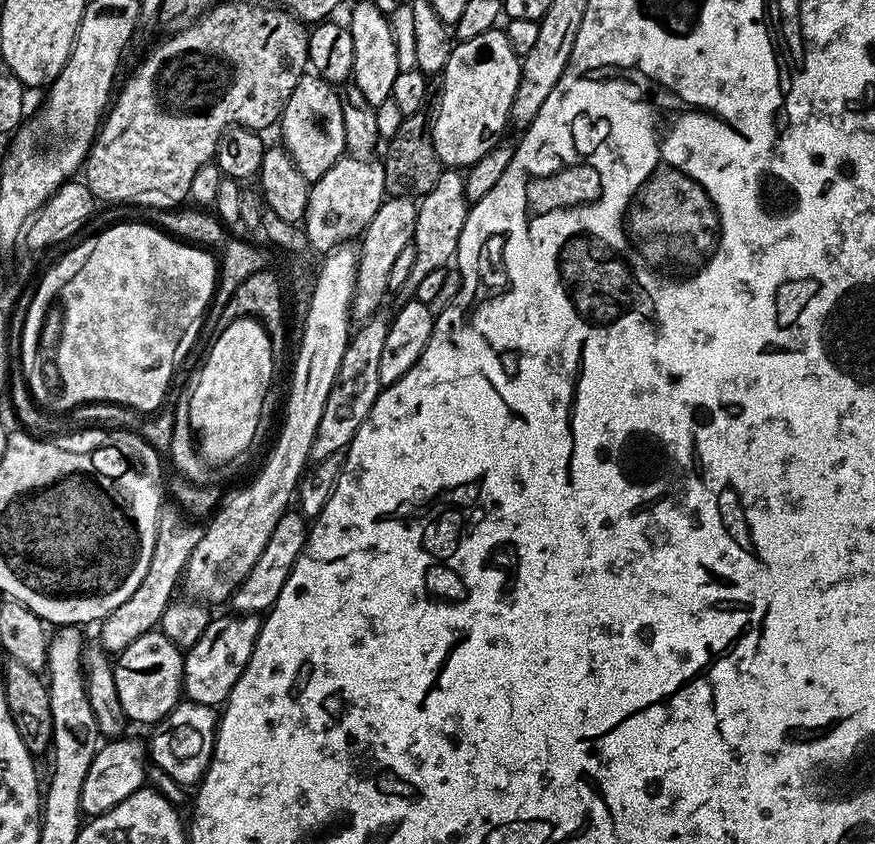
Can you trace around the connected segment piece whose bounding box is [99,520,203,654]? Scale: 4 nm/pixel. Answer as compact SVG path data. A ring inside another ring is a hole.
M161 521L156 531L154 554L151 556L150 567L146 572L142 585L116 610L101 621L100 644L108 652L119 654L134 639L159 625L165 608L171 602L172 592L183 575L185 565L194 546L201 541L203 527L184 522L166 523Z

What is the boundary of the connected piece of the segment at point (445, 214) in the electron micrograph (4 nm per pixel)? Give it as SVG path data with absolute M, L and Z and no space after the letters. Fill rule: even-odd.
M444 170L438 178L437 185L429 193L424 194L419 201L418 218L412 235L412 244L416 247L416 253L414 254L414 266L403 286L405 293L415 293L418 282L422 282L426 274L439 268L447 269L453 263L458 250L458 238L462 234L462 226L466 222L470 207L464 178L463 171Z

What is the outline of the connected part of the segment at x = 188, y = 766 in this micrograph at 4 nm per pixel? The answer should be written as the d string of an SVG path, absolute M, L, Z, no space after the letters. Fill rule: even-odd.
M185 699L160 721L151 725L152 737L146 740L147 755L151 763L161 767L178 785L199 785L212 761L212 751L216 748L217 727L218 712L213 705Z

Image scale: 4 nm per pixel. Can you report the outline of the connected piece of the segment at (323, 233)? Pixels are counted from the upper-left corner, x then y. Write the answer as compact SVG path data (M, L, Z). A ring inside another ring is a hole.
M356 154L341 156L322 178L311 181L308 205L304 211L302 227L307 243L319 254L327 254L343 245L352 235L363 233L364 228L378 214L378 206L386 198L388 184L384 165L376 158L361 158Z

